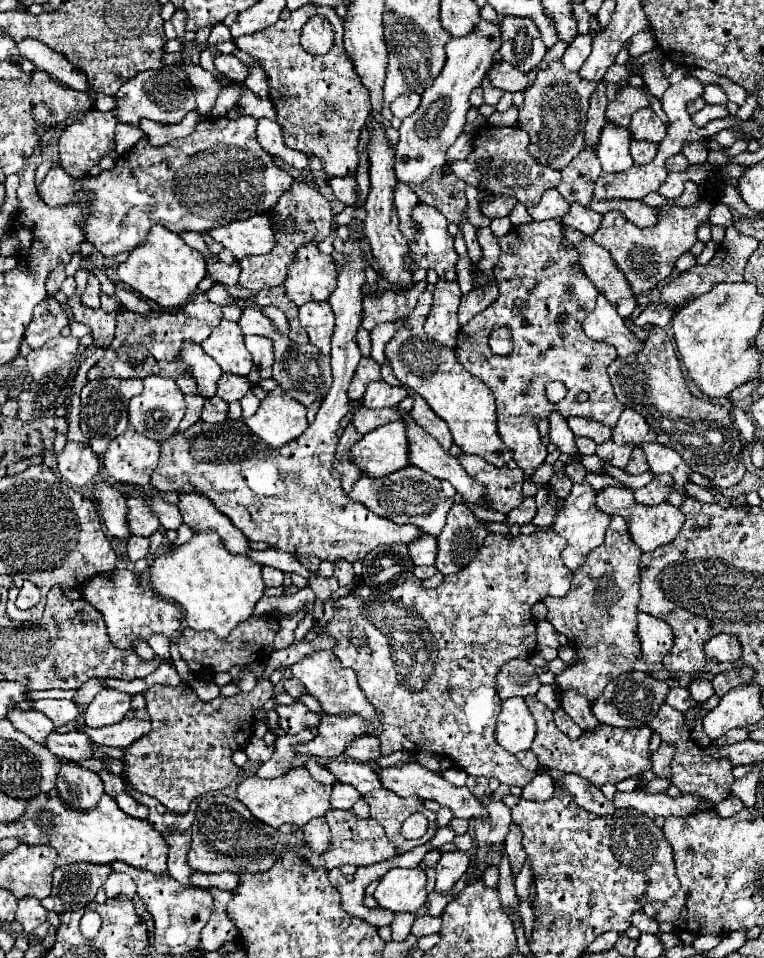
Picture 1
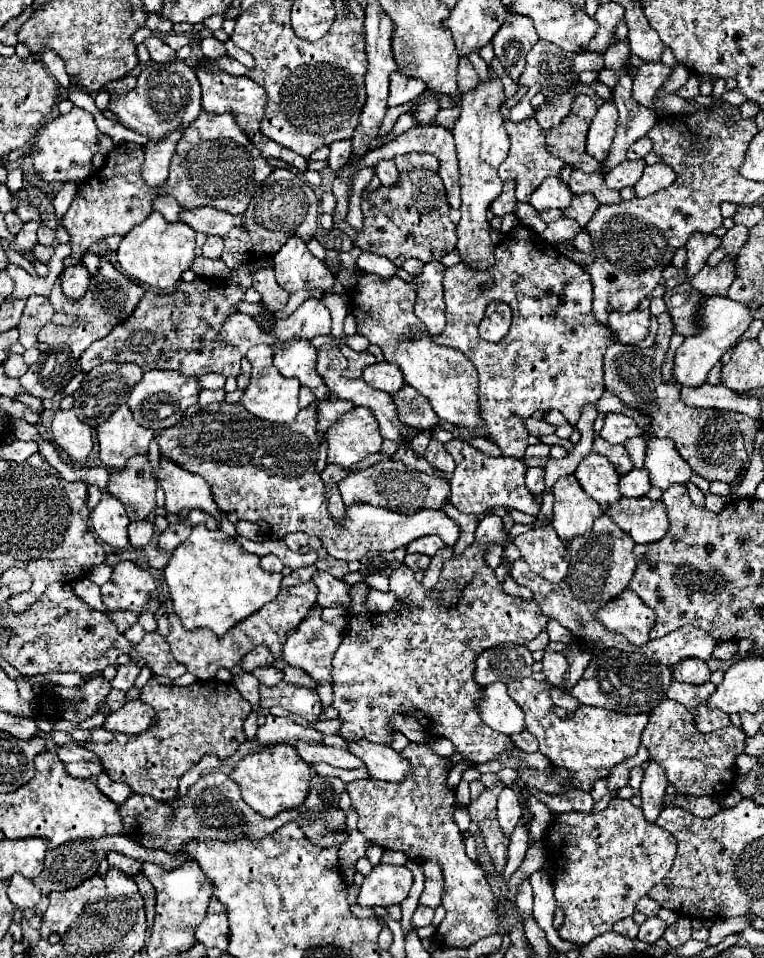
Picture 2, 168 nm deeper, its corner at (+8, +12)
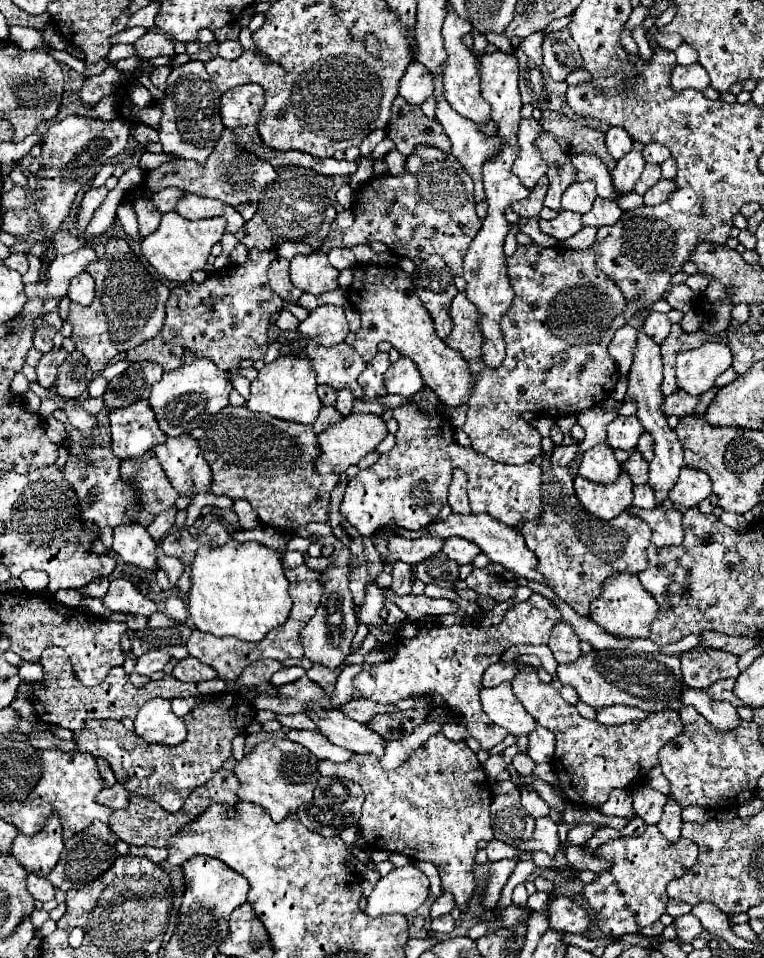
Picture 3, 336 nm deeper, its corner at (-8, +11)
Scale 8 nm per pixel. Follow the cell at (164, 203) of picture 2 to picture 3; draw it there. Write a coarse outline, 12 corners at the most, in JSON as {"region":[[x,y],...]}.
{"region":[[164,188],[152,202],[164,214],[180,202],[180,188]]}

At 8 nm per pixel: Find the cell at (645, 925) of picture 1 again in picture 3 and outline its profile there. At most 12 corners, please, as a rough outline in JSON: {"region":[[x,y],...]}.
{"region":[[670,898],[666,914],[678,918],[692,910],[690,904]]}

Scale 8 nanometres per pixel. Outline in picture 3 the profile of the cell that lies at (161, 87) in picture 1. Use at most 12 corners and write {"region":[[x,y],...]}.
{"region":[[200,60],[172,68],[158,136],[204,164],[222,132],[220,90]]}

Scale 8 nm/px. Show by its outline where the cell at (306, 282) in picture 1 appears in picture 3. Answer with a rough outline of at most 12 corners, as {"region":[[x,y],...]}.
{"region":[[324,252],[296,254],[290,280],[308,294],[340,288]]}

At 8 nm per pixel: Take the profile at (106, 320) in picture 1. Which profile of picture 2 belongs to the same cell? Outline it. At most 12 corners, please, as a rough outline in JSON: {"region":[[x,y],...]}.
{"region":[[100,257],[80,299],[58,299],[74,327],[46,323],[42,343],[74,357],[136,309],[144,287]]}

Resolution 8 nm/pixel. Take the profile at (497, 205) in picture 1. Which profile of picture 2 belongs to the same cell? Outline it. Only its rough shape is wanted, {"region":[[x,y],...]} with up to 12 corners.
{"region":[[508,179],[504,191],[492,203],[496,217],[516,213],[516,181]]}

